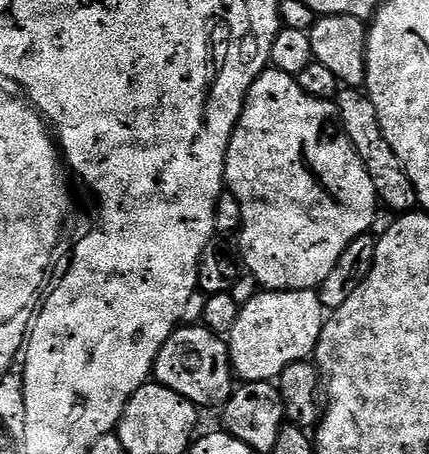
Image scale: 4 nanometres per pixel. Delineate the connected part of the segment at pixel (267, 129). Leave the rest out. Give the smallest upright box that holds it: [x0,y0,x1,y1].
[224,69,379,291]

